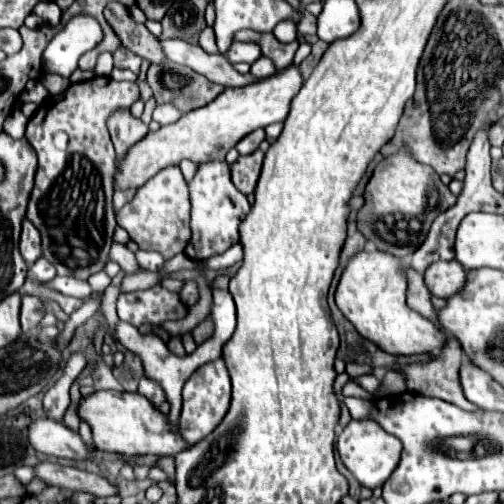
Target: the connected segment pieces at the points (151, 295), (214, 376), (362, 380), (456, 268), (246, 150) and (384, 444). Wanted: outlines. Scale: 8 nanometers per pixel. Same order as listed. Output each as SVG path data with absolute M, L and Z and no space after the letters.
M160 284L148 290L126 292L118 298L120 320L140 328L142 324L158 324L166 320L180 320L186 316L178 294L164 290Z
M222 358L212 360L204 366L200 366L190 380L184 384L182 390L182 414L180 414L180 434L188 438L190 444L196 444L196 440L208 436L224 418L228 406L230 406L230 374Z
M366 374L366 376L358 376L358 378L354 378L354 382L358 382L366 392L374 392L376 388L378 388L378 380L376 380L376 376L374 374Z
M458 260L450 262L434 262L426 270L426 282L434 296L452 298L466 284L466 268Z
M260 128L260 130L254 130L252 134L248 134L248 136L244 136L238 144L236 144L236 150L242 154L242 156L246 156L246 154L252 154L256 148L258 148L258 144L262 142L266 138L266 134L264 134L264 130Z
M350 420L346 428L340 432L336 442L338 454L342 464L352 472L352 476L366 488L382 486L392 470L396 468L396 462L400 462L400 440L386 430L382 430L372 420Z

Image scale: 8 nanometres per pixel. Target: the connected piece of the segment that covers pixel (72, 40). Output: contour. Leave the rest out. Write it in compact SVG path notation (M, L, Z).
M76 14L72 20L48 42L44 50L44 68L52 74L70 76L78 68L78 58L100 44L104 32L96 18Z

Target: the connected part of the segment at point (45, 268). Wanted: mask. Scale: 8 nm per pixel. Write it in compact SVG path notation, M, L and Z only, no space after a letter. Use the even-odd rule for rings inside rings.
M44 258L36 260L34 266L30 268L30 272L32 272L40 282L48 282L48 280L52 280L52 266L48 266L48 262L44 262Z

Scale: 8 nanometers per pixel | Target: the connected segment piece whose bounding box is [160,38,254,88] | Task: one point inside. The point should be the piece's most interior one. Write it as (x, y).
(215, 67)

